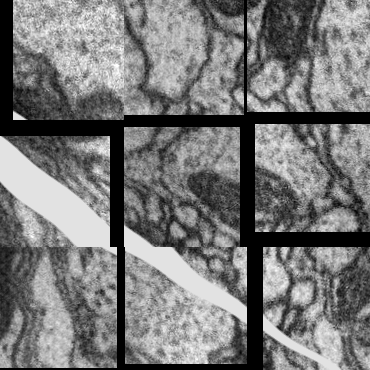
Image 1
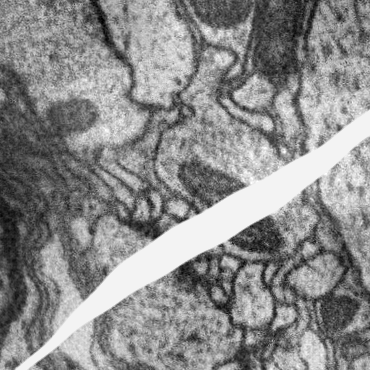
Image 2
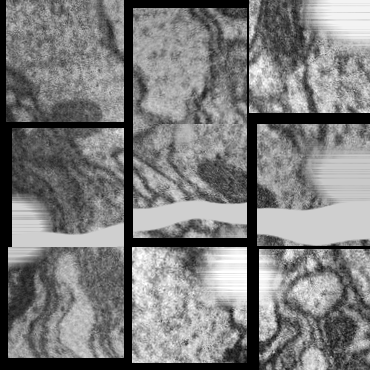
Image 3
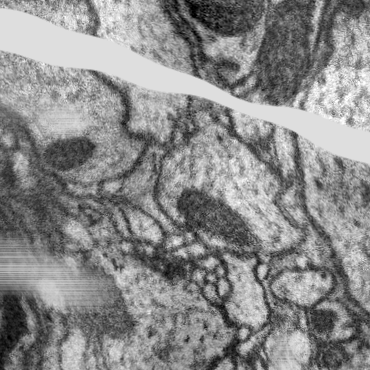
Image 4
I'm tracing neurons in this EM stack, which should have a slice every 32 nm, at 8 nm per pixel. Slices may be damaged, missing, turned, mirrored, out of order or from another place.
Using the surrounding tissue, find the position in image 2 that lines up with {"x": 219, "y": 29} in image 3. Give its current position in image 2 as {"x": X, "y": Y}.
{"x": 199, "y": 38}

